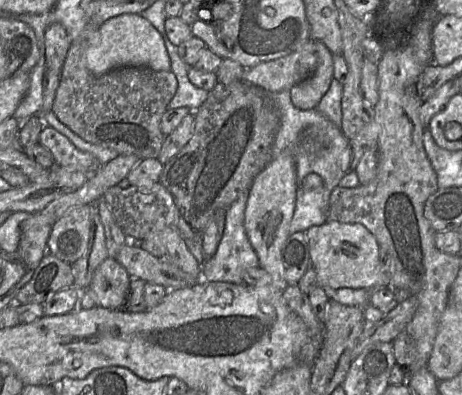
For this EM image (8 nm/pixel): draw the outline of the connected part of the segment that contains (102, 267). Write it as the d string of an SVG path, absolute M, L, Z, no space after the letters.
M108 257L95 270L92 281L87 290L95 295L95 302L108 309L125 309L130 291L132 277L126 269L115 259Z

